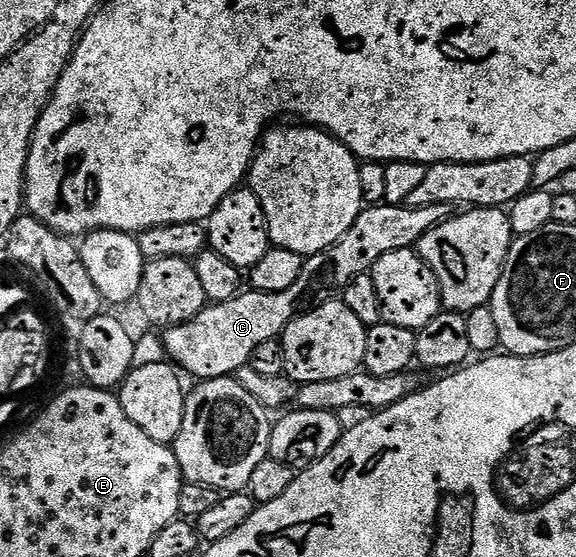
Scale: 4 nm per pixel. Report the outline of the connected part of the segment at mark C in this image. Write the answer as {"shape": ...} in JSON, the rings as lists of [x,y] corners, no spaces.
{"shape":[[[381,202],[377,208],[365,207],[356,225],[337,244],[317,256],[307,257],[306,274],[300,276],[290,290],[244,290],[230,301],[209,303],[190,323],[169,327],[165,331],[168,333],[163,333],[165,353],[181,369],[189,368],[198,376],[196,378],[205,374],[213,378],[236,373],[234,371],[251,361],[254,350],[258,350],[262,342],[275,340],[283,333],[284,327],[298,314],[300,299],[307,294],[311,284],[316,292],[339,293],[355,276],[371,270],[382,254],[419,245],[421,238],[446,216],[445,209],[439,204],[412,207],[387,202]]]}

